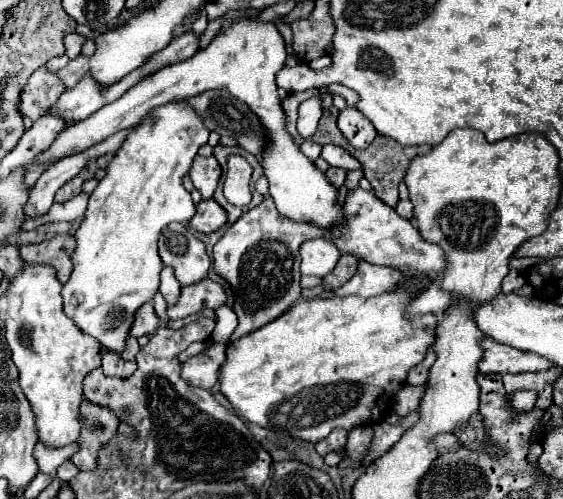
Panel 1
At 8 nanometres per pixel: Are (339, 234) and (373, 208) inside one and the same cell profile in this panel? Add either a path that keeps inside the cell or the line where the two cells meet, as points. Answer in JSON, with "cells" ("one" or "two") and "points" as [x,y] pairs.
{"cells":"one","points":[[375,211]]}

